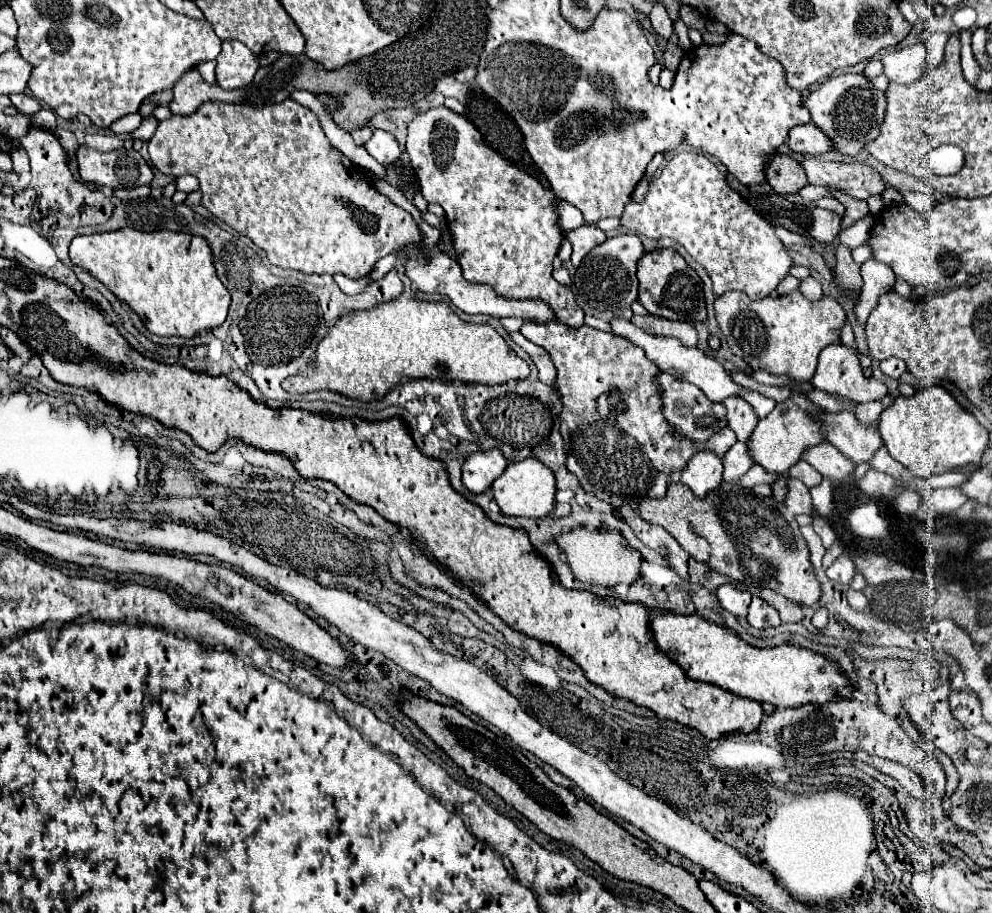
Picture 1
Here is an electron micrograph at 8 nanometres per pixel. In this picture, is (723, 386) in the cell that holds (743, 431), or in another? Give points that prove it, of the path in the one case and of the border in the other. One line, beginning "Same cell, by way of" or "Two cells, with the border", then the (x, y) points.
Two cells, with the border (723, 402), (727, 397), (738, 395), (745, 399), (750, 406), (753, 406), (759, 419)

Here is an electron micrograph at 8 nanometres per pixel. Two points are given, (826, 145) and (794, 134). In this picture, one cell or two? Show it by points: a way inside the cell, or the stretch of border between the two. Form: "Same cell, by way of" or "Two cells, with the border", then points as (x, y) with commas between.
Same cell, by way of (795, 134)

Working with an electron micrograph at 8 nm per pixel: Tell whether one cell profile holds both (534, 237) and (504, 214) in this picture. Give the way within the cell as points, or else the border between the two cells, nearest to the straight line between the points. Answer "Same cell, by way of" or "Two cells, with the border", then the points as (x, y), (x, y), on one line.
Same cell, by way of (522, 222)

